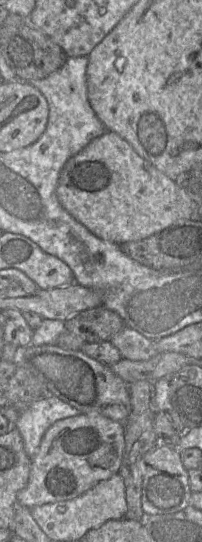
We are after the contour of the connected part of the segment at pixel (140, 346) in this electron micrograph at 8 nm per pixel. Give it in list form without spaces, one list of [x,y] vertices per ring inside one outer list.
[[[128,327],[122,328],[109,341],[119,350],[122,358],[133,361],[149,360],[159,352],[154,341]]]

